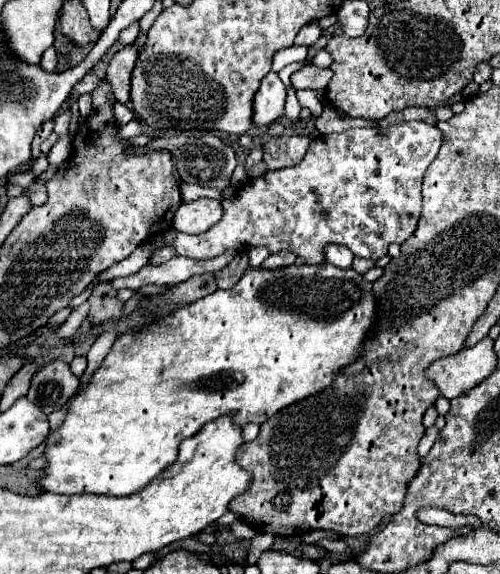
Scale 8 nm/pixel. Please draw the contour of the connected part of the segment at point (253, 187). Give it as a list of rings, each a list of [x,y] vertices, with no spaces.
[[[406,122],[392,126],[388,134],[374,128],[348,128],[312,140],[304,160],[294,168],[266,172],[246,182],[230,200],[222,200],[224,214],[210,230],[200,236],[164,232],[164,244],[172,244],[176,254],[208,260],[228,250],[228,246],[266,246],[270,252],[290,250],[306,260],[320,264],[324,246],[334,242],[350,248],[360,258],[380,258],[388,252],[388,244],[402,244],[414,230],[422,212],[422,178],[430,162],[436,158],[442,144],[442,134],[436,126],[424,122]]]

